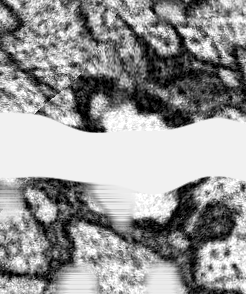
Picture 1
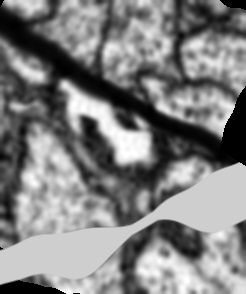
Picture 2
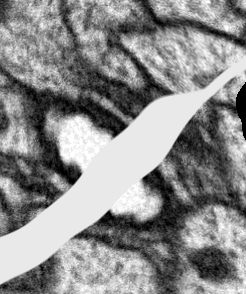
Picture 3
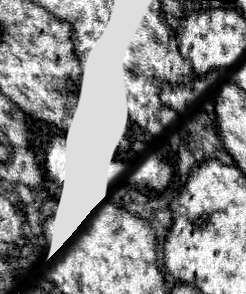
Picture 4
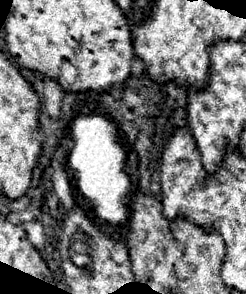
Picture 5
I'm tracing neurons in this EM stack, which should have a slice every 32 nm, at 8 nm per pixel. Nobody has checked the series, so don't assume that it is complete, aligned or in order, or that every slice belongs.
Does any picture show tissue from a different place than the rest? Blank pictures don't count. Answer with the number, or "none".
none

